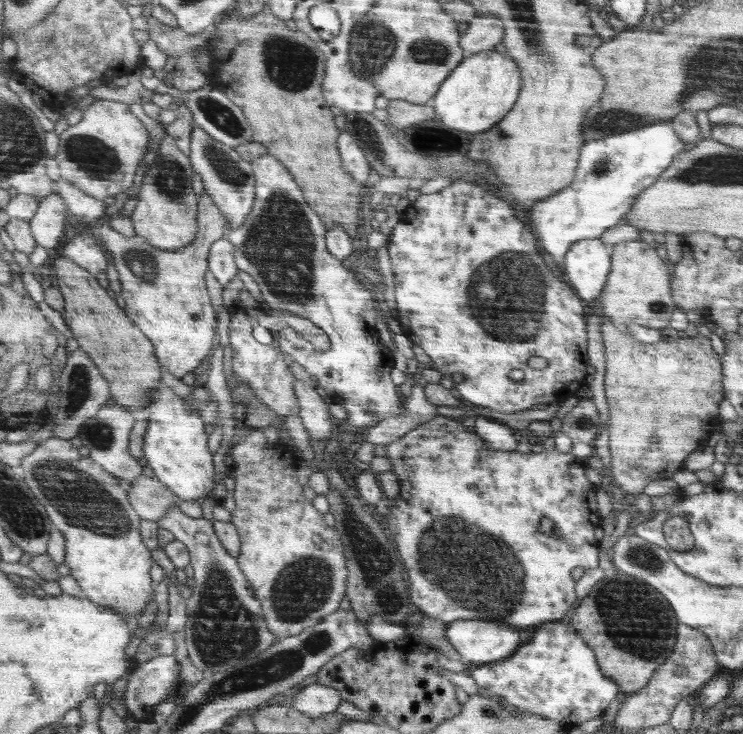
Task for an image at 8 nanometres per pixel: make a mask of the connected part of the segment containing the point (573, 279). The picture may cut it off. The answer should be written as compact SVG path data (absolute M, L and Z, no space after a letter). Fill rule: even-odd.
M582 239L569 249L562 269L578 296L598 300L612 270L613 248L600 239Z

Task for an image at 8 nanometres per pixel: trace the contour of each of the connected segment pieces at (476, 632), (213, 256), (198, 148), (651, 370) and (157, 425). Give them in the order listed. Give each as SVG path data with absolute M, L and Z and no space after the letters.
M481 620L448 623L446 639L466 663L484 665L504 661L520 646L516 627Z
M222 237L210 248L209 267L218 282L224 287L230 284L232 278L236 277L239 271L234 261L235 245L228 239Z
M194 124L190 136L190 160L193 161L194 173L200 175L204 192L213 198L217 208L226 217L229 228L241 227L250 212L253 212L256 202L256 175L252 165L242 160L234 147L226 146L208 136L198 124Z
M609 319L602 320L600 331L604 342L604 356L606 358L604 388L607 403L608 406L610 406L608 442L612 464L611 474L613 480L619 485L620 489L631 499L633 494L642 494L642 490L646 488L648 482L671 478L676 470L680 470L682 462L684 462L692 452L696 452L696 450L700 450L700 448L707 445L709 435L716 430L718 422L720 422L720 402L722 402L722 398L724 398L722 383L724 382L725 376L722 376L723 368L720 368L720 362L718 362L720 358L718 358L716 352L712 350L712 346L710 346L710 338L708 337L699 335L698 338L691 337L690 340L688 340L684 335L684 340L678 340L677 338L676 340L666 341L662 338L660 341L644 344L644 346L642 346L642 344L638 344L638 340L630 338L630 333L626 333L625 330L622 330L621 326L611 323L611 321L608 322L608 320Z
M170 387L158 388L152 402L146 406L150 410L148 433L145 435L144 458L154 471L154 476L181 500L196 500L202 503L212 497L214 490L214 464L212 454L206 446L204 424L198 410L190 408L180 400Z

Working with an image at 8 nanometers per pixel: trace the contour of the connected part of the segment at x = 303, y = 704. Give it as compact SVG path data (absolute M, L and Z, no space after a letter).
M317 682L305 686L295 696L289 696L287 705L316 718L337 711L341 698L336 689Z

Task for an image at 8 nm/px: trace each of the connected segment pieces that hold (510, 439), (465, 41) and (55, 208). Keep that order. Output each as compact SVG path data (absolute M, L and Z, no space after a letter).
M480 415L476 417L474 430L490 448L504 450L504 452L516 451L519 438L511 432L509 426L502 422Z
M494 14L477 15L462 34L461 47L465 55L476 55L478 52L492 51L501 42L504 34L504 23Z
M58 194L46 196L39 202L34 219L29 223L30 234L36 245L41 246L48 254L59 249L59 239L65 238L64 210L66 203Z

